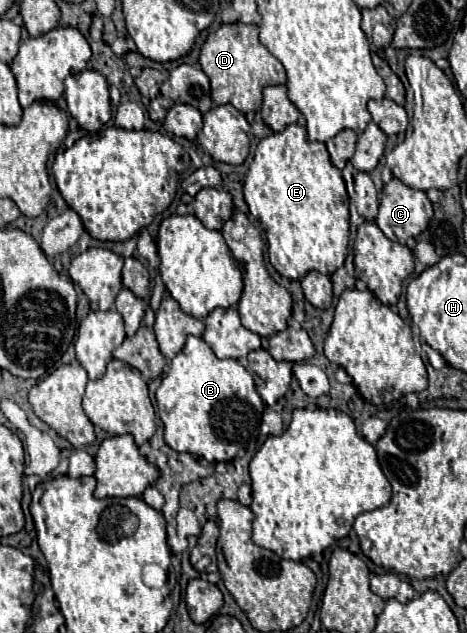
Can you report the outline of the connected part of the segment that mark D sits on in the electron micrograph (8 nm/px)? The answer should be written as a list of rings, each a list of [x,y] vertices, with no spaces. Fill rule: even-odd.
[[[231,23],[231,25],[221,25],[215,33],[207,37],[207,41],[201,47],[201,57],[199,57],[201,69],[207,73],[211,79],[211,97],[217,105],[233,105],[241,113],[257,111],[261,109],[263,101],[263,87],[267,85],[279,85],[279,79],[285,79],[285,69],[277,57],[273,57],[259,41],[259,27],[257,25],[245,25],[245,23]]]

